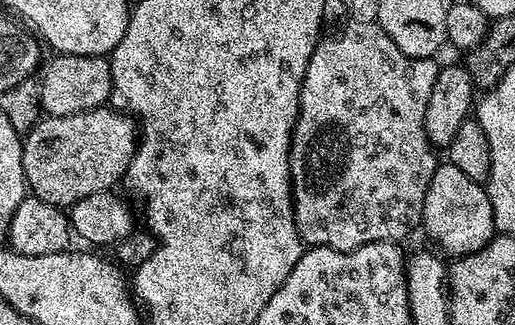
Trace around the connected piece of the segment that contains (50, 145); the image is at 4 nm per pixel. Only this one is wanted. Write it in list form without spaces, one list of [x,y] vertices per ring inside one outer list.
[[[110,106],[102,108],[94,108],[88,112],[78,112],[77,114],[69,114],[68,116],[48,116],[44,115],[42,118],[36,119],[29,131],[22,137],[23,142],[23,177],[27,180],[27,186],[30,195],[41,198],[45,202],[49,202],[53,206],[62,208],[64,210],[70,209],[71,205],[81,202],[81,198],[89,198],[89,194],[97,194],[98,192],[112,191],[116,186],[115,183],[122,181],[127,175],[127,167],[135,153],[135,146],[137,143],[137,124],[132,117],[122,113],[116,112]]]

